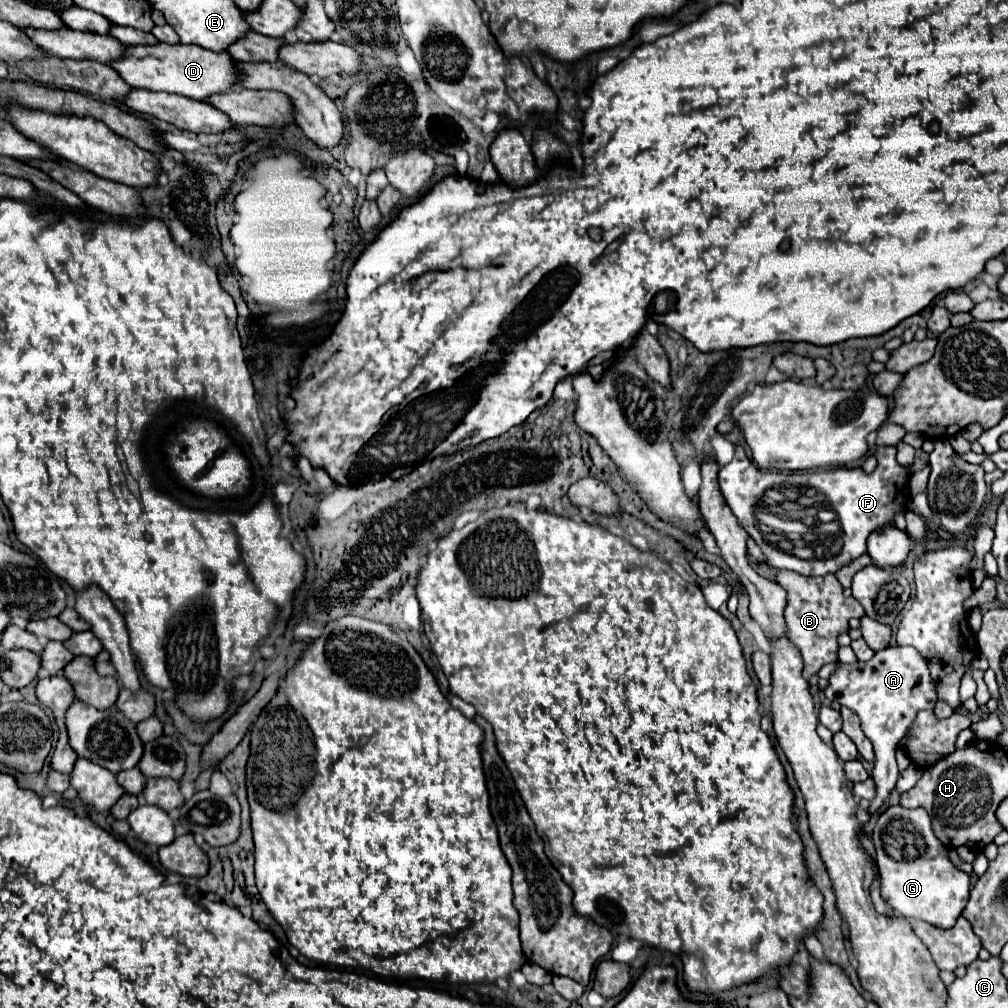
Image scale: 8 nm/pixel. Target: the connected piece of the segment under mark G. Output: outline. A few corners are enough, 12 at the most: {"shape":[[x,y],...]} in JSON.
{"shape":[[892,805],[872,843],[882,899],[952,927],[970,875],[924,809]]}

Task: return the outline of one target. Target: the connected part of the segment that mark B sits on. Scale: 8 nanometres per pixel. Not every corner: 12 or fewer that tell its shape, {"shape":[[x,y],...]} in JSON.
{"shape":[[776,569],[804,679],[838,661],[838,635],[864,609],[834,573]]}

